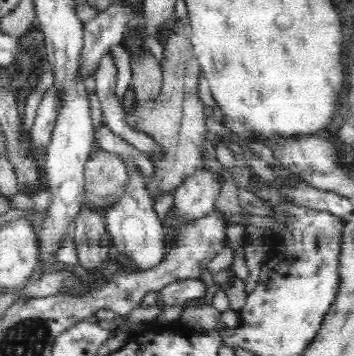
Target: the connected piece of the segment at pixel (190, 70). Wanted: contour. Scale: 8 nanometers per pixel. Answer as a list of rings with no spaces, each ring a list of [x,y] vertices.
[[[188,18],[186,20],[175,19],[173,29],[165,41],[164,57],[160,60],[163,83],[159,95],[151,101],[136,99],[133,107],[125,110],[125,115],[123,115],[129,126],[137,127],[137,130],[147,134],[157,142],[157,146],[163,147],[165,151],[163,161],[155,163],[155,177],[145,185],[151,196],[159,191],[173,191],[190,175],[204,169],[201,154],[206,146],[205,119],[209,110],[205,103],[201,102],[201,95],[198,91],[198,83],[201,83],[201,70],[192,49],[191,34]]]

